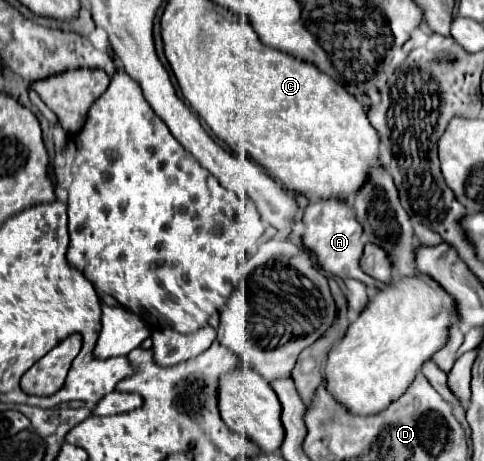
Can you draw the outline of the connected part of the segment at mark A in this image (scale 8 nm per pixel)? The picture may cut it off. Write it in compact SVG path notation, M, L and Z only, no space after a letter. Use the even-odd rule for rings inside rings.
M338 200L310 202L308 208L306 208L306 214L304 214L304 226L310 226L304 232L304 244L314 252L318 264L328 274L332 274L332 276L336 276L340 280L354 278L354 280L364 282L366 286L378 288L378 282L374 278L366 276L360 270L360 266L358 266L362 250L364 250L364 244L362 244L362 226L356 222L356 214L348 208L348 204L338 202ZM310 210L318 210L318 214L310 212Z

